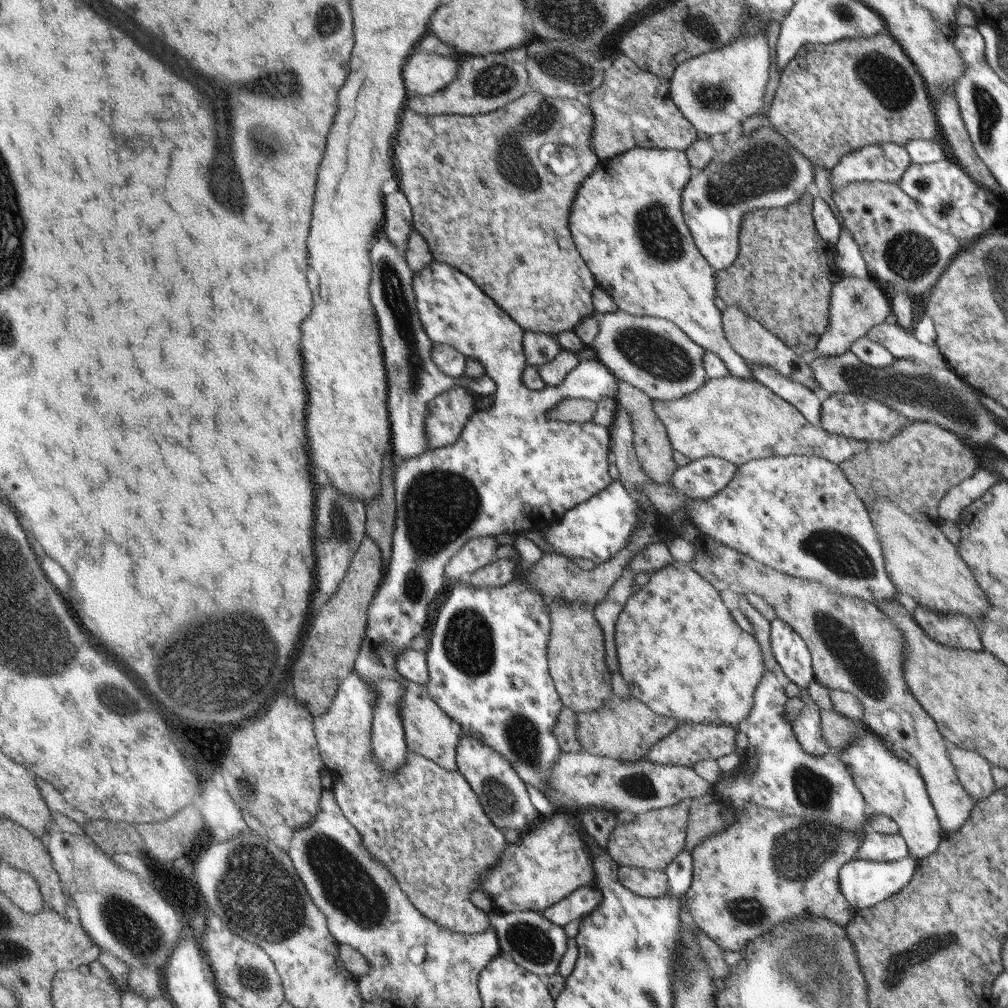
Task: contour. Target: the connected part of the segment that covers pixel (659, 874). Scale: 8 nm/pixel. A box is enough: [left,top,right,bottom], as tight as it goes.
[619,867,669,899]

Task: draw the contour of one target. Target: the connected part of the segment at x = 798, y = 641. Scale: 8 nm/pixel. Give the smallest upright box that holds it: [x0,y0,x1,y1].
[769,617,822,714]

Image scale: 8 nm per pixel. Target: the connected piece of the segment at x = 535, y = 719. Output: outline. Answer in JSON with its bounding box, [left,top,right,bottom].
[425,539,564,792]

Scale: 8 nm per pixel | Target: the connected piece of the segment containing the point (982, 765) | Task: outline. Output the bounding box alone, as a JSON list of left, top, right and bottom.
[948,743,994,802]

